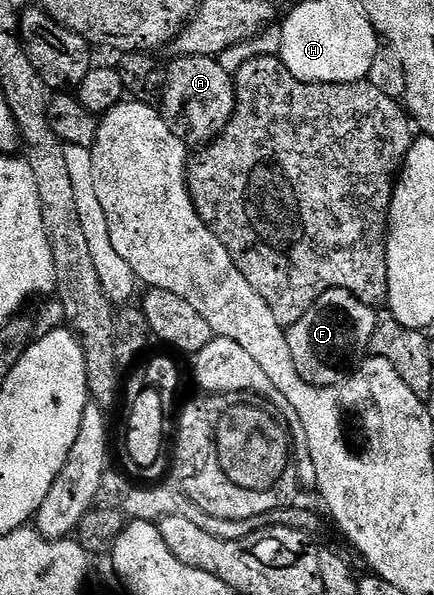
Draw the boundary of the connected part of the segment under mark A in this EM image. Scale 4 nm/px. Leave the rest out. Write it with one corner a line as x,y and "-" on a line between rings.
176,56
173,62
167,63
166,84
162,99
162,113
170,132
178,136
185,144
192,148
199,148
216,137
230,124
236,107
236,83
233,75
226,68
222,68
219,57
206,56

